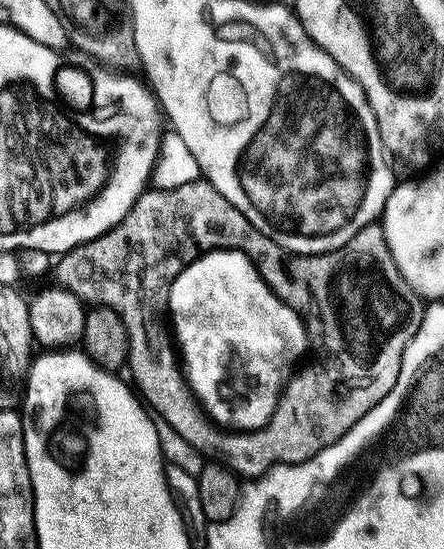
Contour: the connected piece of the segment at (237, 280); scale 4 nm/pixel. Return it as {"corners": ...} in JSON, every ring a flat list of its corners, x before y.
{"corners":[[210,249,202,252,191,264,185,266,182,273,175,279,175,283,171,283,169,316,175,341,179,346,179,357,183,362,183,372,189,386,193,388,193,394,201,402,202,409,218,425,229,431,252,431,267,425,281,399,281,393,284,392,285,386,289,384,290,377,294,376,295,370,298,368,297,360,304,355,305,348,307,350,310,348,311,338,305,328,305,322,301,320,301,314,295,312,287,302,281,301,275,296,268,283,261,278,261,270,253,264,253,260,246,253,241,253,237,249]]}

